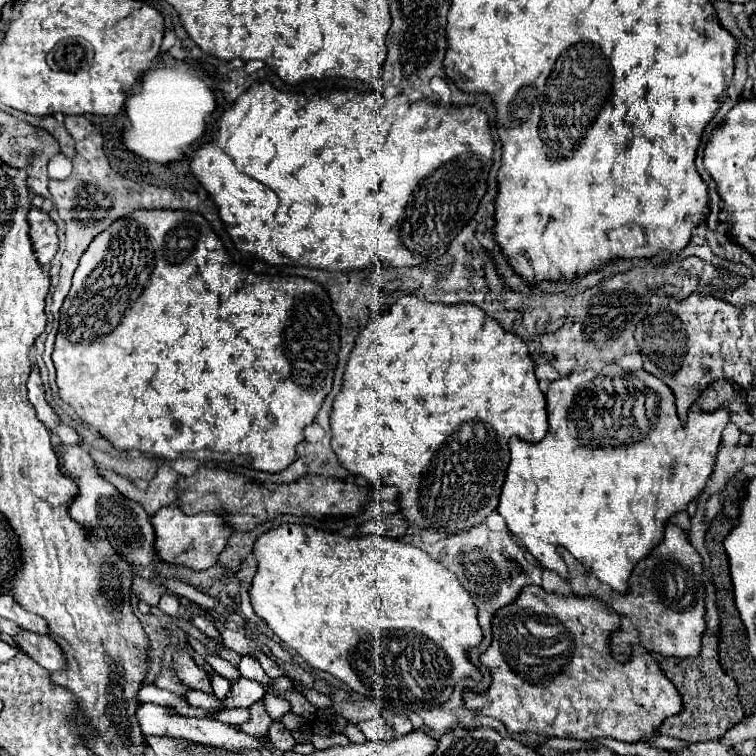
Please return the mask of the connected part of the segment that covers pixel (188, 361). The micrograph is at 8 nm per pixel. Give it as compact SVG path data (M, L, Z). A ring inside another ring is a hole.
M137 210L129 218L115 220L111 228L101 232L83 254L73 274L73 286L61 308L53 364L57 368L59 398L77 412L81 422L93 426L117 450L139 450L165 460L195 458L199 462L235 462L239 466L253 464L253 468L261 472L281 472L295 460L297 446L303 442L303 428L315 420L325 396L331 392L337 350L339 318L331 308L331 298L317 282L299 276L257 276L233 264L223 242L199 214Z

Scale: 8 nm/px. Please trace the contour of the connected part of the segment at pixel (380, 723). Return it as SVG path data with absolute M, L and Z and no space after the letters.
M381 718L363 720L363 722L357 724L357 728L359 728L369 740L387 740L387 738L393 738L391 726L387 726L385 720L381 720Z

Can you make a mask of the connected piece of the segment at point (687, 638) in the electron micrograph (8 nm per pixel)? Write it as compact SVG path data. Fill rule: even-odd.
M667 524L665 538L659 546L651 550L651 554L641 560L631 574L631 590L627 596L621 596L591 576L585 566L567 556L571 590L579 596L593 596L613 606L621 614L621 630L613 634L611 650L619 662L627 662L631 658L633 646L641 644L649 652L657 652L661 656L673 658L695 658L701 652L701 636L707 630L705 624L705 586L703 586L703 566L699 552L691 546L687 532L679 526Z

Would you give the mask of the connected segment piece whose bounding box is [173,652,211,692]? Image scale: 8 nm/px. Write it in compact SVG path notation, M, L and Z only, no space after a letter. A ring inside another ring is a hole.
M179 652L179 654L175 654L173 662L175 662L173 668L175 668L177 676L179 676L185 684L189 684L189 686L195 688L195 690L211 692L211 682L209 682L209 678L207 678L207 674L193 662L193 658L191 658L189 654Z

